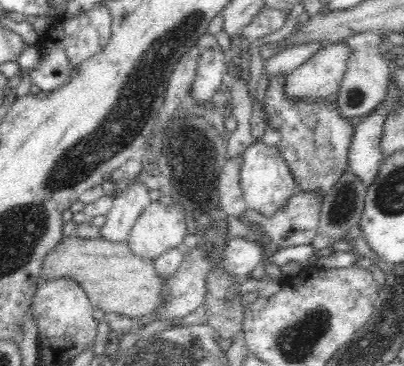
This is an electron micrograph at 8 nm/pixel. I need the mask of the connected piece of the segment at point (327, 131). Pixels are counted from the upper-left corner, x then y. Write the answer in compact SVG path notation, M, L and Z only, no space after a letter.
M274 77L264 99L271 127L282 134L278 148L296 180L296 191L314 192L322 201L342 171L349 167L348 145L352 141L354 126L340 116L333 97L319 102L292 100L284 96L284 87L285 77Z

